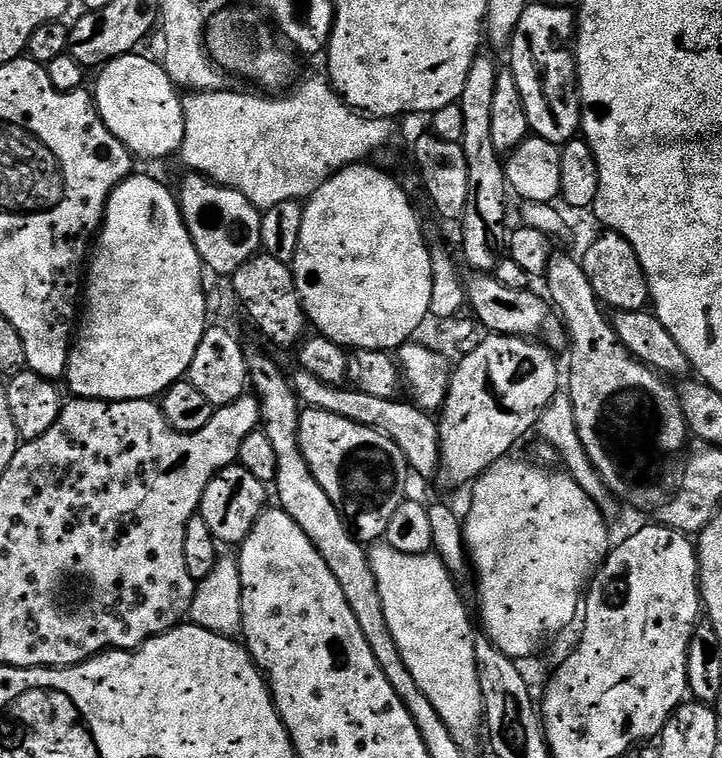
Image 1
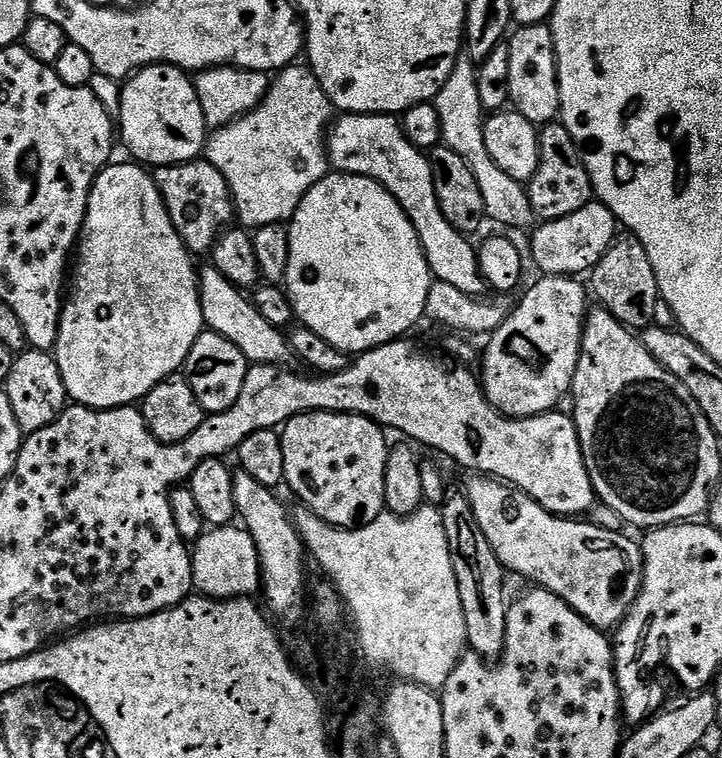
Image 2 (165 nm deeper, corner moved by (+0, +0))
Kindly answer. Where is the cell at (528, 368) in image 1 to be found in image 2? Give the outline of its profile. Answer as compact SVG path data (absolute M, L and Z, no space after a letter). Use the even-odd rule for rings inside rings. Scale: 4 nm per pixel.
M545 276L539 277L540 281L525 294L520 300L520 305L517 306L513 312L509 311L503 322L500 323L499 328L491 333L488 344L488 349L484 352L484 376L482 372L482 387L484 389L484 396L491 402L491 404L498 409L504 416L519 418L521 416L541 416L543 412L553 411L556 403L564 395L571 393L572 379L576 373L578 366L578 358L580 357L580 347L582 346L582 338L584 337L584 322L588 319L590 311L590 292L587 287L580 285L579 279L570 276Z

